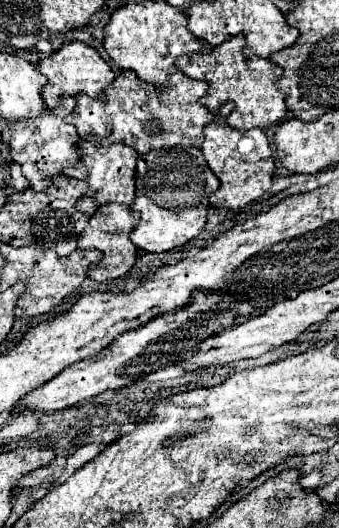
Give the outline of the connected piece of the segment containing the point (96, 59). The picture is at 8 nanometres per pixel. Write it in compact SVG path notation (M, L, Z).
M78 40L62 44L50 56L42 58L38 62L38 66L40 66L40 72L48 78L48 82L42 90L44 102L48 102L48 106L56 106L60 96L76 96L78 92L86 92L92 98L102 98L104 86L114 80L112 68L104 62L104 58L98 54L98 50L94 50L92 46L78 42Z

